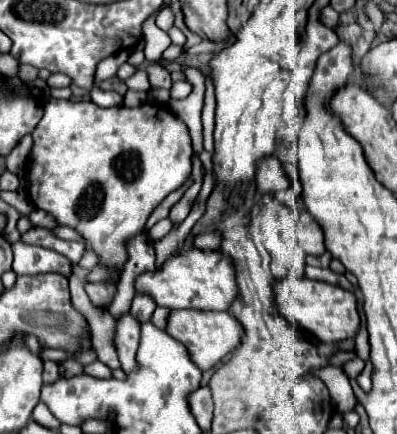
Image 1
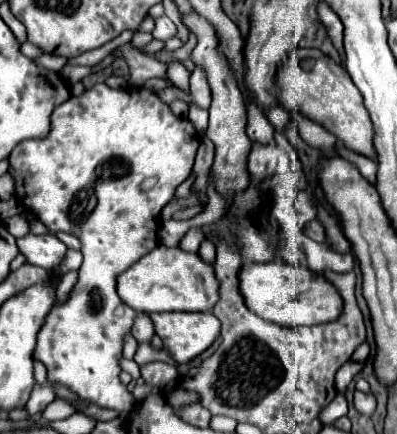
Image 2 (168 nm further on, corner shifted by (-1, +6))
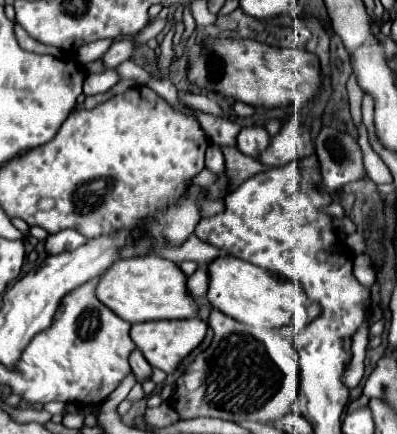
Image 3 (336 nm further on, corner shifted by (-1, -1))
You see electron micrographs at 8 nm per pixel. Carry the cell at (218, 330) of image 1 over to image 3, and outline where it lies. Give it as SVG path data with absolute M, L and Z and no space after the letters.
M189 318L189 320L155 320L155 322L141 322L141 324L133 324L131 328L131 338L135 342L135 346L143 352L143 356L147 358L147 362L155 368L165 370L167 374L171 374L181 360L191 354L205 338L207 334L207 324L201 318Z

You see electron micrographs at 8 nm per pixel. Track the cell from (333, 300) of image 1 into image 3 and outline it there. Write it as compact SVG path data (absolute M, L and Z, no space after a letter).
M225 256L207 264L209 270L209 290L207 300L223 314L257 328L283 328L291 318L301 318L307 314L307 296L299 282L283 280L279 274L267 272L265 268L247 264L245 260Z

